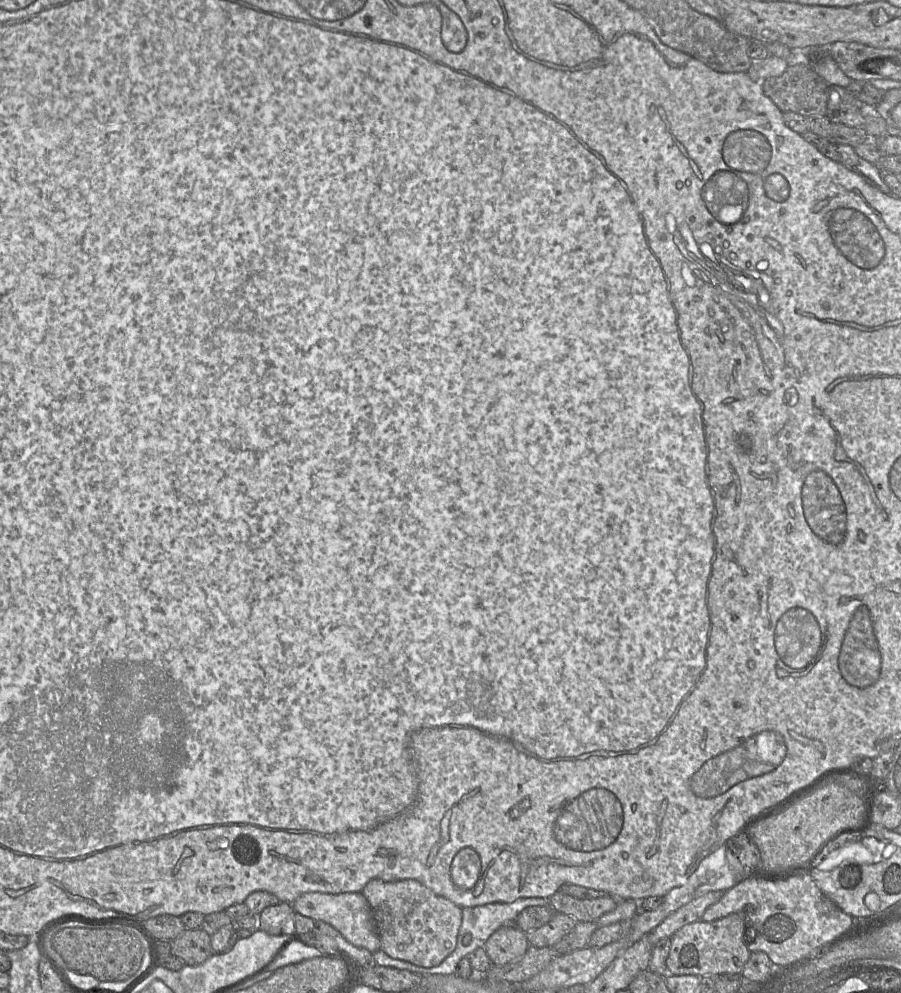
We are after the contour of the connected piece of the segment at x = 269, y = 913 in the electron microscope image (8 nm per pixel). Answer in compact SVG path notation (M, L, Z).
M286 902L266 907L258 916L259 929L270 935L297 935L295 910Z

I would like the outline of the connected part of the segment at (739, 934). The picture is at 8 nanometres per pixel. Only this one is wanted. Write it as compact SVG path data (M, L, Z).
M739 912L712 922L698 920L679 929L671 937L670 951L666 960L668 974L697 977L741 975L751 955L747 948L745 915L746 912Z

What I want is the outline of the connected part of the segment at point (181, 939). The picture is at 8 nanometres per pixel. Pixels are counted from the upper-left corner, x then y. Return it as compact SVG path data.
M185 929L178 937L172 940L171 943L172 955L180 958L185 965L199 965L213 954L211 936L203 929Z

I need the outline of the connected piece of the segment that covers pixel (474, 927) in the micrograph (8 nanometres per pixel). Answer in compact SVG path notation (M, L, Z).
M540 897L531 898L519 898L511 903L494 902L480 906L474 907L464 907L462 909L462 921L457 937L457 945L455 950L446 957L439 965L425 968L417 966L410 962L394 959L387 955L381 949L373 953L374 961L377 965L394 967L402 970L409 970L411 972L419 973L422 975L440 974L440 975L450 975L454 974L458 962L467 957L471 952L477 948L483 948L487 939L499 928L505 925L514 924L515 919L519 913L530 906L545 905L548 899Z

